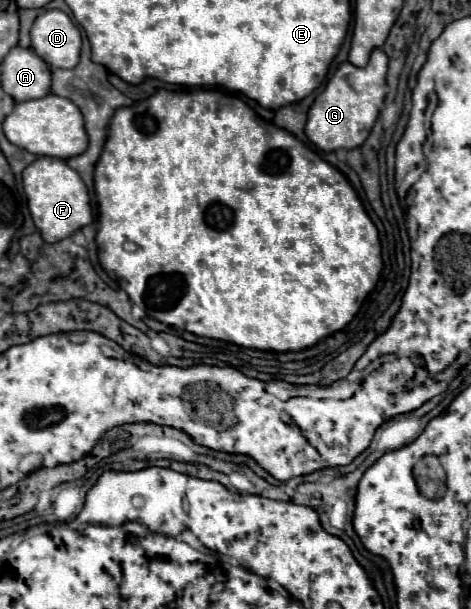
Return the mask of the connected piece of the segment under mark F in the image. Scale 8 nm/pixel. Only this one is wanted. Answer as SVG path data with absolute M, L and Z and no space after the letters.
M41 156L33 164L29 164L23 170L23 186L27 194L27 204L29 212L33 216L35 226L39 228L43 240L47 242L59 242L79 228L87 226L93 222L93 212L89 204L89 192L79 178L79 174L67 166L65 160L61 158L49 158Z

